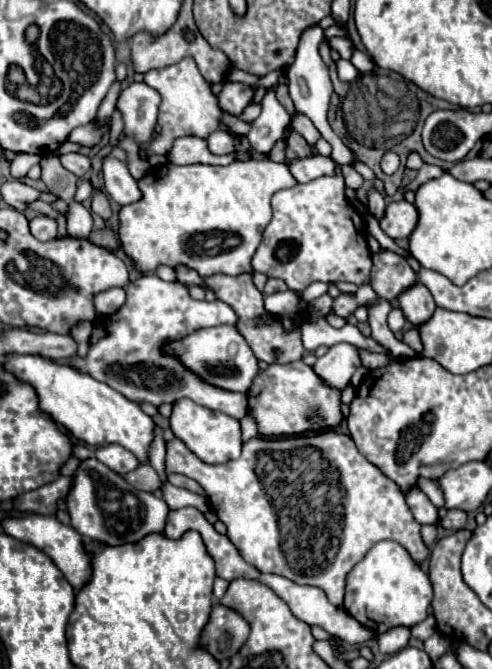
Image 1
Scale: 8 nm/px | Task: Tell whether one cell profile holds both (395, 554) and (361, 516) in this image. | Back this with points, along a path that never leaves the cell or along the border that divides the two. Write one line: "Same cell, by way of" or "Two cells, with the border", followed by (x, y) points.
Two cells, with the border (363, 560), (373, 545), (376, 545), (379, 541), (391, 540), (402, 545), (411, 556), (411, 559), (421, 566)

